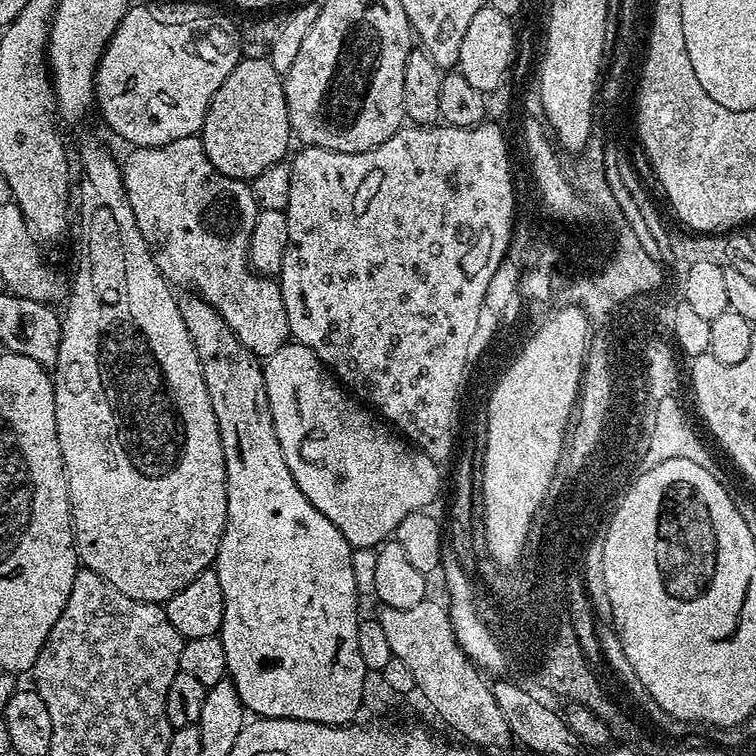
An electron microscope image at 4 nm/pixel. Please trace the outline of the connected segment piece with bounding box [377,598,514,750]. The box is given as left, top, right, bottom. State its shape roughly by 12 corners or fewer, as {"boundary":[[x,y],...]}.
{"boundary":[[425,598],[381,607],[393,657],[469,745],[513,741],[491,685]]}

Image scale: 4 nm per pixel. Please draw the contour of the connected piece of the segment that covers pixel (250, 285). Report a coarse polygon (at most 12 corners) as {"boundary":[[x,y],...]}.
{"boundary":[[199,135],[122,160],[134,222],[169,284],[258,358],[289,343],[253,272],[258,205]]}

